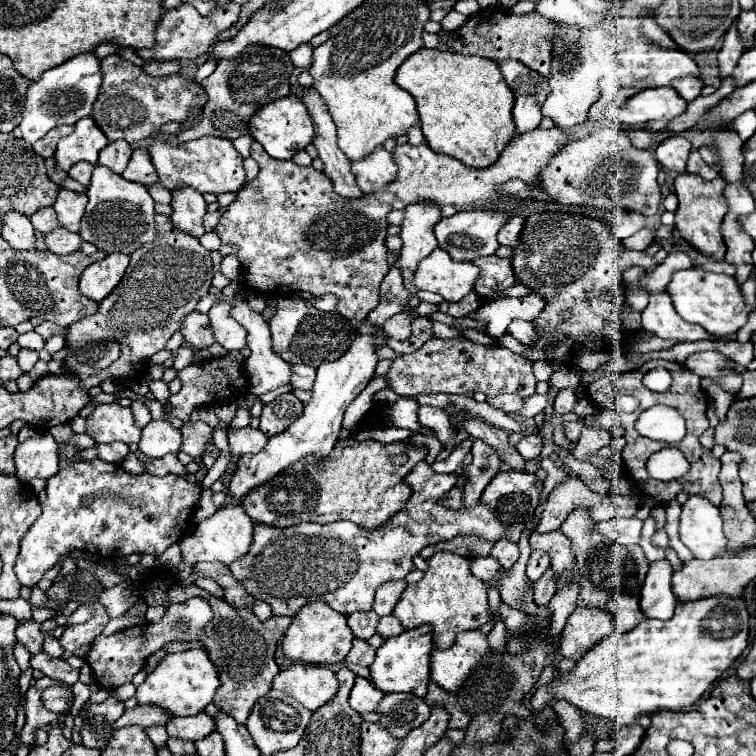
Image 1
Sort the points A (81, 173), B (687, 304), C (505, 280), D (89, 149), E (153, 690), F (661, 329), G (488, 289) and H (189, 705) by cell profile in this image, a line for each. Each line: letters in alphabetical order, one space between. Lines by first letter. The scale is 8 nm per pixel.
A
B
C G
D
E H
F

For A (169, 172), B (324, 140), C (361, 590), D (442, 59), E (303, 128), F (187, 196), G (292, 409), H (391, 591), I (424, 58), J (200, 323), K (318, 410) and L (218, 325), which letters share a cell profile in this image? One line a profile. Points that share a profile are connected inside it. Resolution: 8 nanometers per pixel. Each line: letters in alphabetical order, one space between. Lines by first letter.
A
B
C
D I
E
F
G
H
J
K
L

